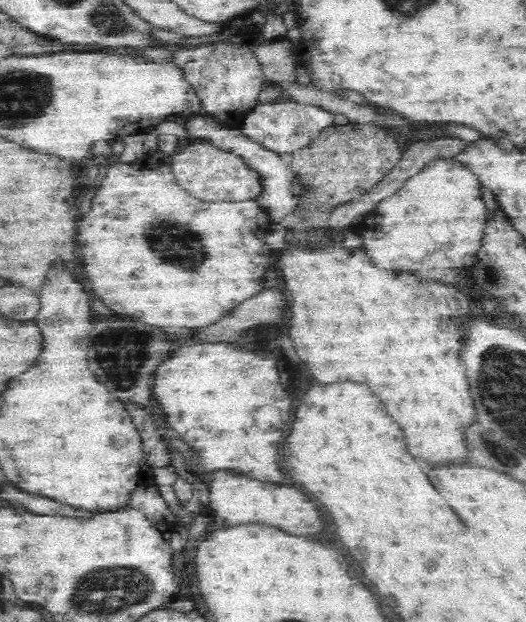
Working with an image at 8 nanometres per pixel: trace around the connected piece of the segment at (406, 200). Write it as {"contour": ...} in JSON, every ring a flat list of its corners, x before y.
{"contour":[[449,159,429,162,421,173,397,189,391,196,381,200,371,212,357,224,357,234,365,248,365,256,379,270,395,270,413,274,417,280,438,282,445,286,465,287,467,276,476,263,476,252,481,246,482,226,486,221,488,200,479,178,467,171,464,164]]}

